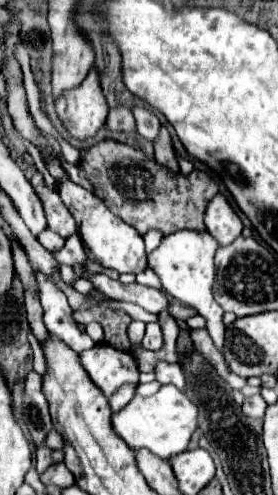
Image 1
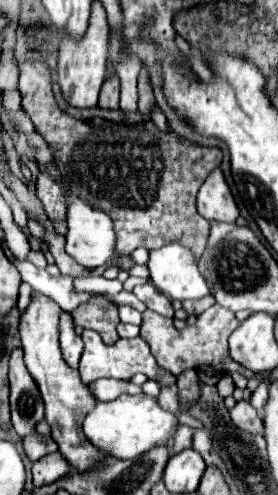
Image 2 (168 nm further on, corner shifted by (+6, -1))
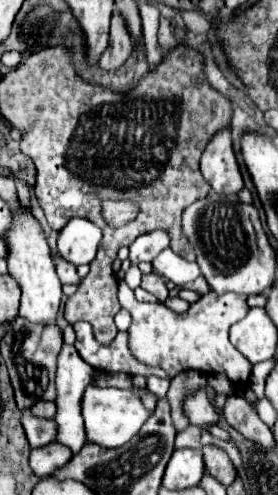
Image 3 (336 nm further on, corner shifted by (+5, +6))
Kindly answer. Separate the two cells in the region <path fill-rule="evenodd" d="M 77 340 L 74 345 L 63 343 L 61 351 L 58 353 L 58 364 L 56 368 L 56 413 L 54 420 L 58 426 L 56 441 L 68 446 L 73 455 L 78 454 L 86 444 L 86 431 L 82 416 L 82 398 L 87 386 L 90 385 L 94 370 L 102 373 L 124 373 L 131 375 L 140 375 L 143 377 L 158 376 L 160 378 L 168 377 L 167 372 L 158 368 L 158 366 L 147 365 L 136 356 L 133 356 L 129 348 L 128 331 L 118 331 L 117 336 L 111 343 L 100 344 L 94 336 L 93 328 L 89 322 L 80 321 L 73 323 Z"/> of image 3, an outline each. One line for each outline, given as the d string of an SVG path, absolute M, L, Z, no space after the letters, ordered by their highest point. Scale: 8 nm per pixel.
M89 322L73 323L73 328L77 334L75 348L81 358L94 370L102 373L124 373L132 377L135 375L168 377L165 370L140 362L133 356L129 348L128 331L118 331L114 340L104 345L98 343Z
M63 343L61 351L58 353L58 364L56 368L56 413L54 420L58 426L56 441L68 446L73 455L78 454L86 444L86 431L82 416L82 398L87 386L90 385L94 373L94 368L89 366L81 358L75 345Z

